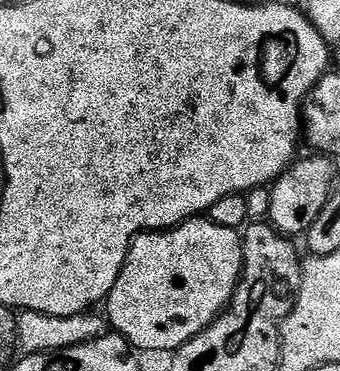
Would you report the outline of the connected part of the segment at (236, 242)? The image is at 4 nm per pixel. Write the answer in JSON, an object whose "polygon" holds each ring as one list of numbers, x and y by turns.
{"polygon":[[195,218,185,220,182,224,178,224,175,228,168,228,156,232,143,232,137,236,130,244,130,253,126,256,124,266,118,275,118,281,114,283,114,288,110,291,110,295,104,301,105,315,108,317,110,324,115,333,128,341,130,347,142,352,166,352,165,354,173,354,178,349,184,347,192,338,196,338,196,334,200,334,213,320,218,319,223,312,226,311,227,304,234,298,234,292,238,289,238,280,242,276,242,236,235,229,228,226,216,226,216,222,212,222,209,218]]}

